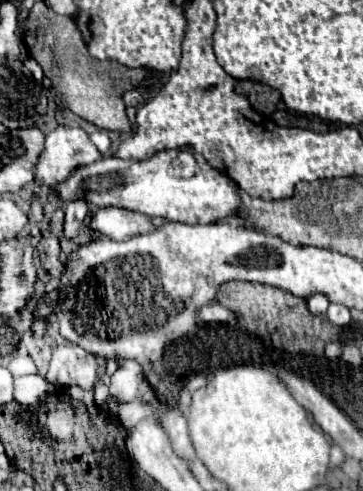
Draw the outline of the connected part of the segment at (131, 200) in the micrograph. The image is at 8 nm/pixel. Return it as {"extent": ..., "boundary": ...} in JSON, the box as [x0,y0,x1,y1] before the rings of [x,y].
{"extent":[56,151,242,223],"boundary":[[[160,151],[148,159],[132,161],[120,157],[102,157],[100,161],[78,167],[62,185],[56,187],[62,201],[86,199],[94,207],[124,207],[138,211],[154,219],[168,219],[180,223],[216,223],[224,217],[236,215],[242,199],[236,183],[224,173],[216,171],[200,153],[194,153],[198,161],[198,175],[192,179],[178,179],[172,175],[172,151]]]}

